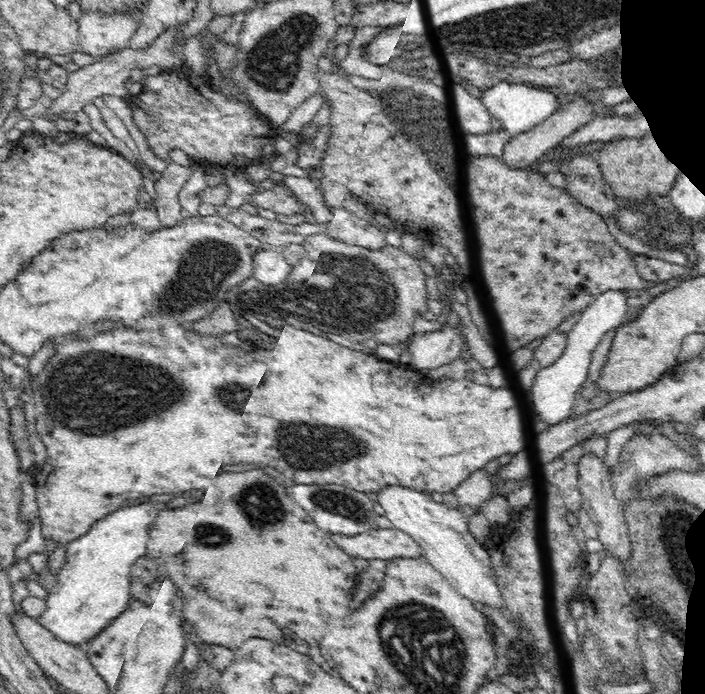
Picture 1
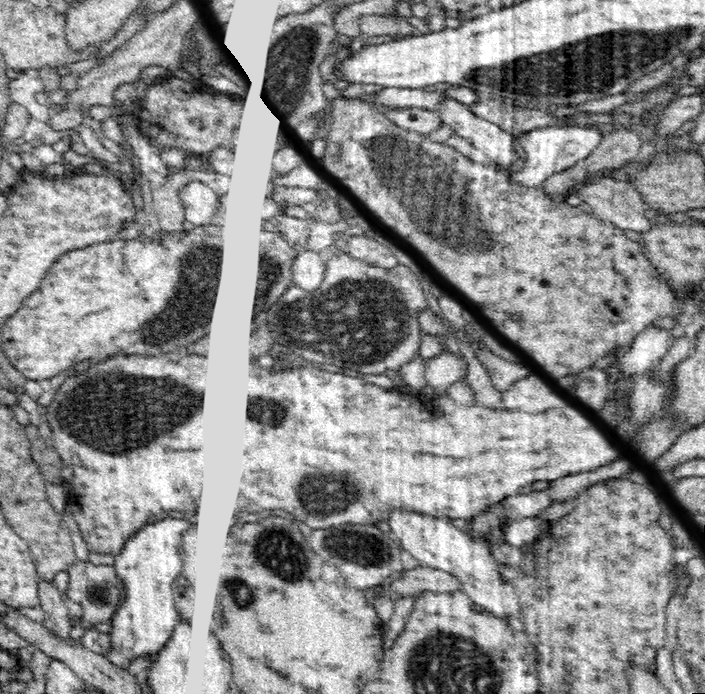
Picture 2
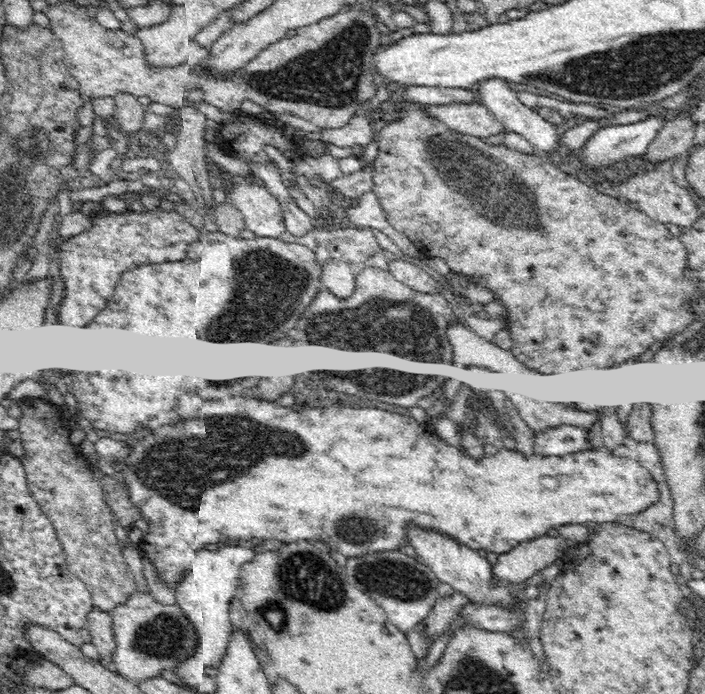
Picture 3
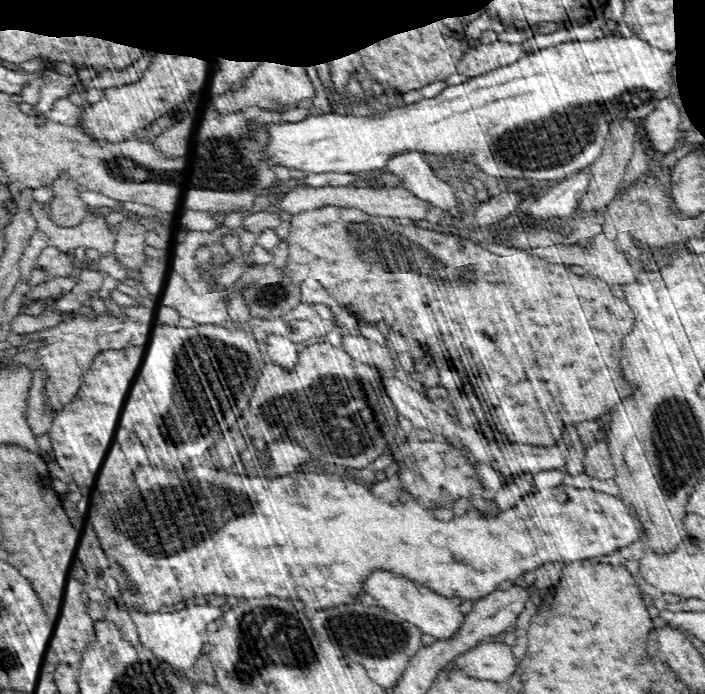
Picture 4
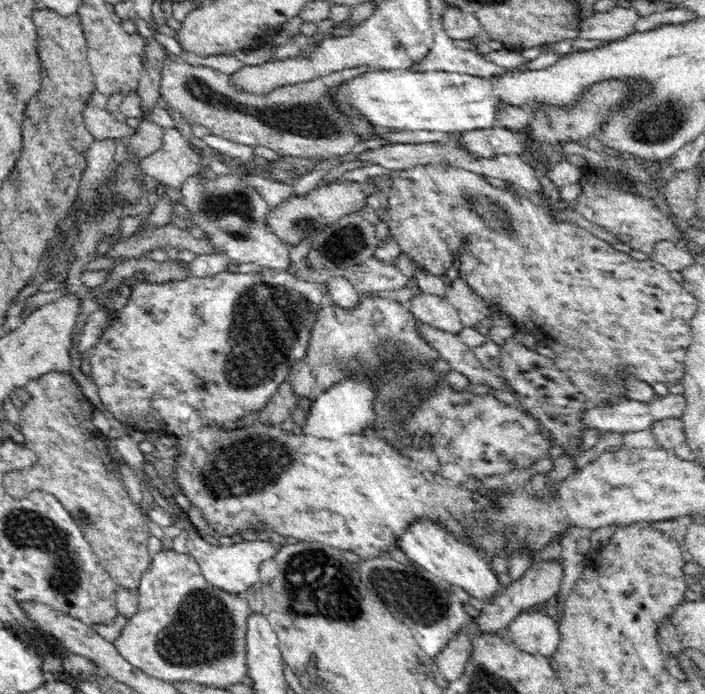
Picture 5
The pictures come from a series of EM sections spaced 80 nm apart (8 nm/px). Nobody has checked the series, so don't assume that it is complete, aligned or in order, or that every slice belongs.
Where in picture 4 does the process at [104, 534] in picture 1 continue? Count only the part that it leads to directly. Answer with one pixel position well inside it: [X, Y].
[178, 638]

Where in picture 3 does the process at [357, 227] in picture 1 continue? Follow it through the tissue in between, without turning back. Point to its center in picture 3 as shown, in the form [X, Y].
[407, 274]

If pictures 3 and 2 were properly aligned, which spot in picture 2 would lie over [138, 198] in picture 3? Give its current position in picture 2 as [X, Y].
[79, 179]

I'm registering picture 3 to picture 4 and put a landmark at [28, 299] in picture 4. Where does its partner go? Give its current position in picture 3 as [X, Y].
[99, 208]

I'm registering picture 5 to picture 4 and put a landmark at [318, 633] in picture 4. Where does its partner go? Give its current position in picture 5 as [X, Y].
[353, 580]

